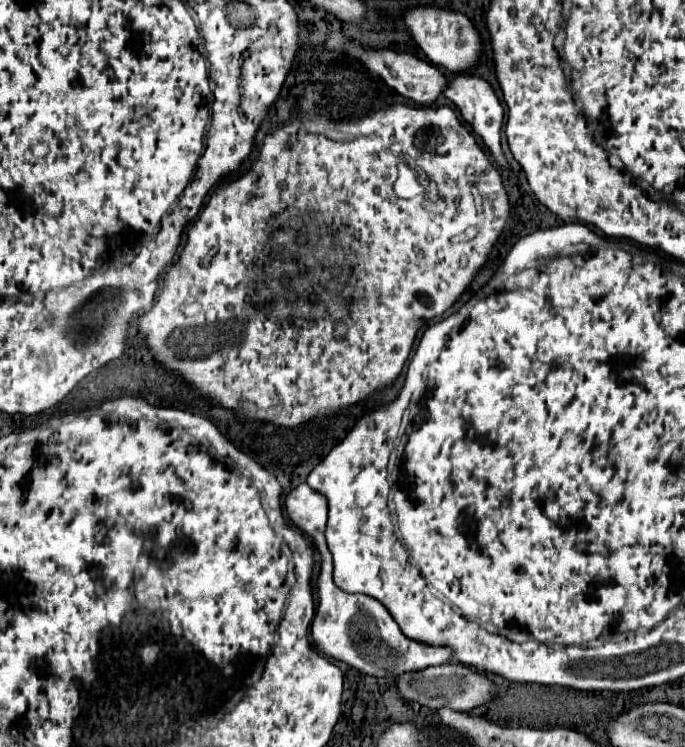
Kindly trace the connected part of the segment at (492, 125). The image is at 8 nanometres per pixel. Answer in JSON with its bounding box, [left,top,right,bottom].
[444,74,508,168]

